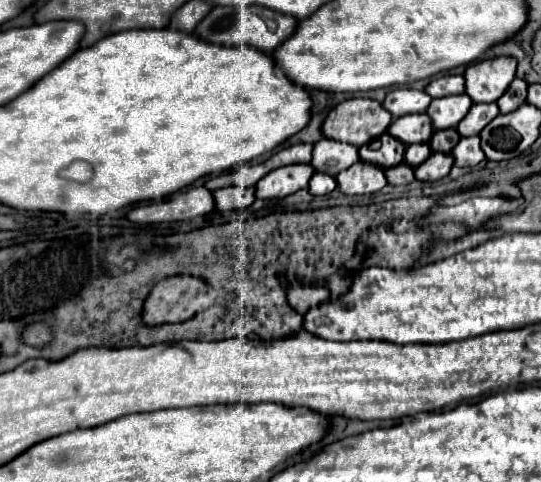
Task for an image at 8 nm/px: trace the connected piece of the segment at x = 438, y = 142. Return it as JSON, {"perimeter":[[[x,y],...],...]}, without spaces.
{"perimeter":[[[447,128],[447,130],[435,130],[431,136],[431,150],[433,152],[443,152],[443,154],[451,154],[451,150],[457,146],[457,142],[461,140],[459,132],[455,128]]]}

